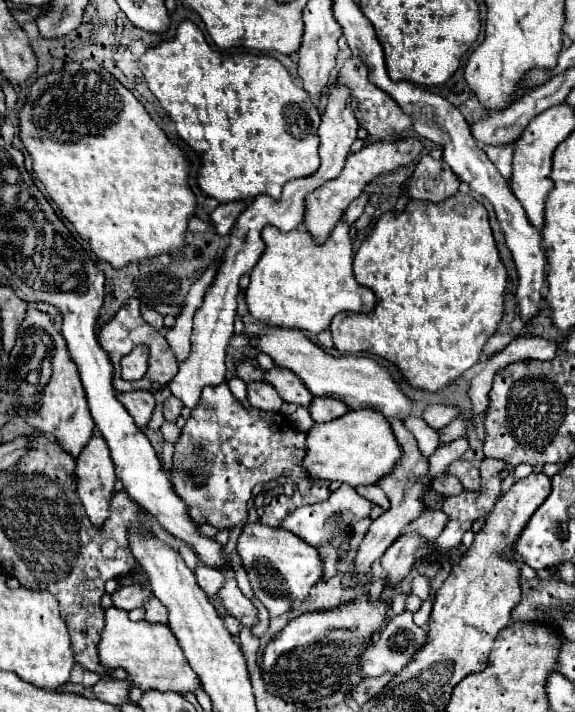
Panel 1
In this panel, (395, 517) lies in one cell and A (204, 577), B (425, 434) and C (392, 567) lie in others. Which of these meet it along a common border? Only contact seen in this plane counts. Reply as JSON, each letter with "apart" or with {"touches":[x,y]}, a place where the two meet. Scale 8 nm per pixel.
{"A":"apart","B":{"touches":[415,440]},"C":{"touches":[390,545]}}

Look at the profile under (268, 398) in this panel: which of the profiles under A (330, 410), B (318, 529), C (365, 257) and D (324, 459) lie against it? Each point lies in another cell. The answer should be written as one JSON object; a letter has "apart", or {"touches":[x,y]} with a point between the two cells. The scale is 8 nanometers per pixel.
{"A":"apart","B":"apart","C":"apart","D":"apart"}

